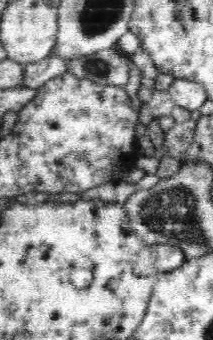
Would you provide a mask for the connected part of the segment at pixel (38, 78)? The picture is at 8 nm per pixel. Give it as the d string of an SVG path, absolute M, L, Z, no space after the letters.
M47 57L43 60L23 65L24 76L19 80L17 87L36 91L54 78L67 73L66 62L59 57Z

